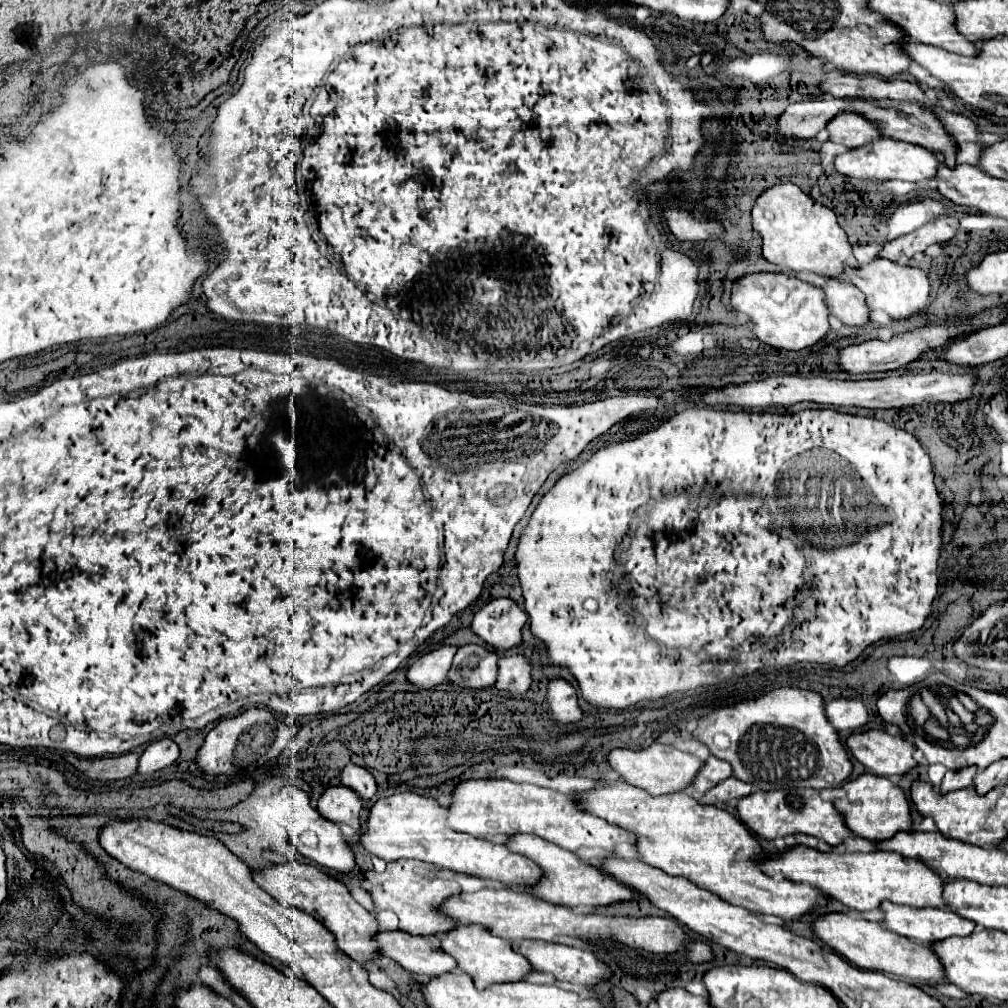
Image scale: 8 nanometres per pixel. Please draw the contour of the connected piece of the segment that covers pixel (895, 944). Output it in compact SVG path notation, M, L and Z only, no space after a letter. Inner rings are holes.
M833 912L833 914L819 916L813 924L813 932L817 938L821 938L827 946L831 946L837 954L845 956L857 968L895 974L895 976L911 980L917 986L939 984L939 982L947 980L945 968L933 950L929 950L927 946L923 946L919 942L913 942L905 936L899 936L899 934L887 930L879 922L869 922L863 918L851 918L847 914Z

